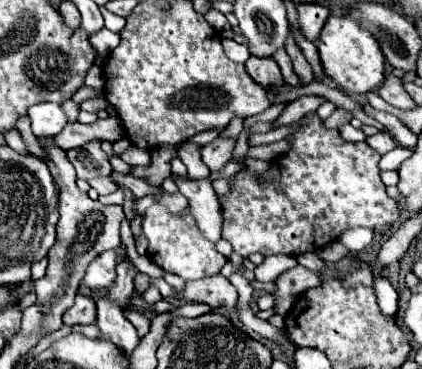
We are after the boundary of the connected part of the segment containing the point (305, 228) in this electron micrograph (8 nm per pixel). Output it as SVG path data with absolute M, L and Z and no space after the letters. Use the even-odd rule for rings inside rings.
M308 114L302 118L300 126L286 136L290 150L268 162L268 170L262 174L242 168L230 186L230 194L218 196L220 216L222 216L222 238L234 246L240 256L250 256L260 252L264 256L288 254L298 256L304 252L318 250L334 240L338 240L350 228L370 228L384 230L398 220L398 206L386 194L386 186L380 180L380 154L376 154L366 142L346 142L336 128L328 130L318 114Z

